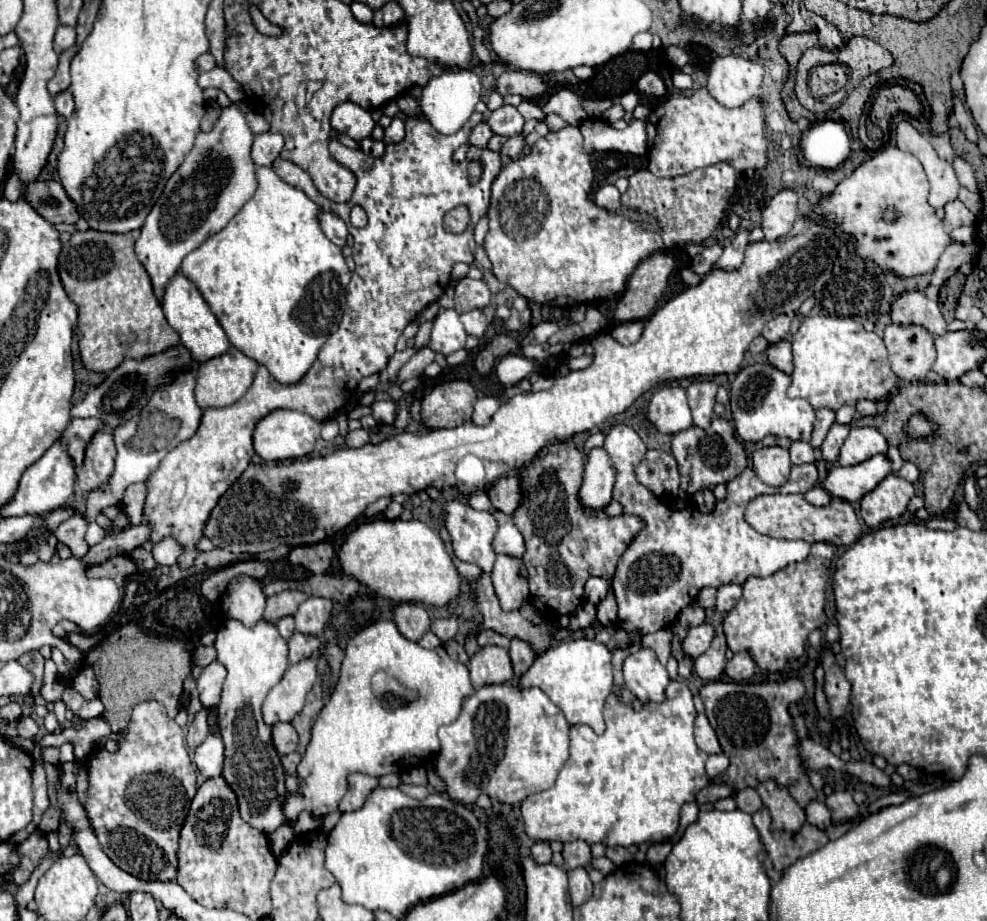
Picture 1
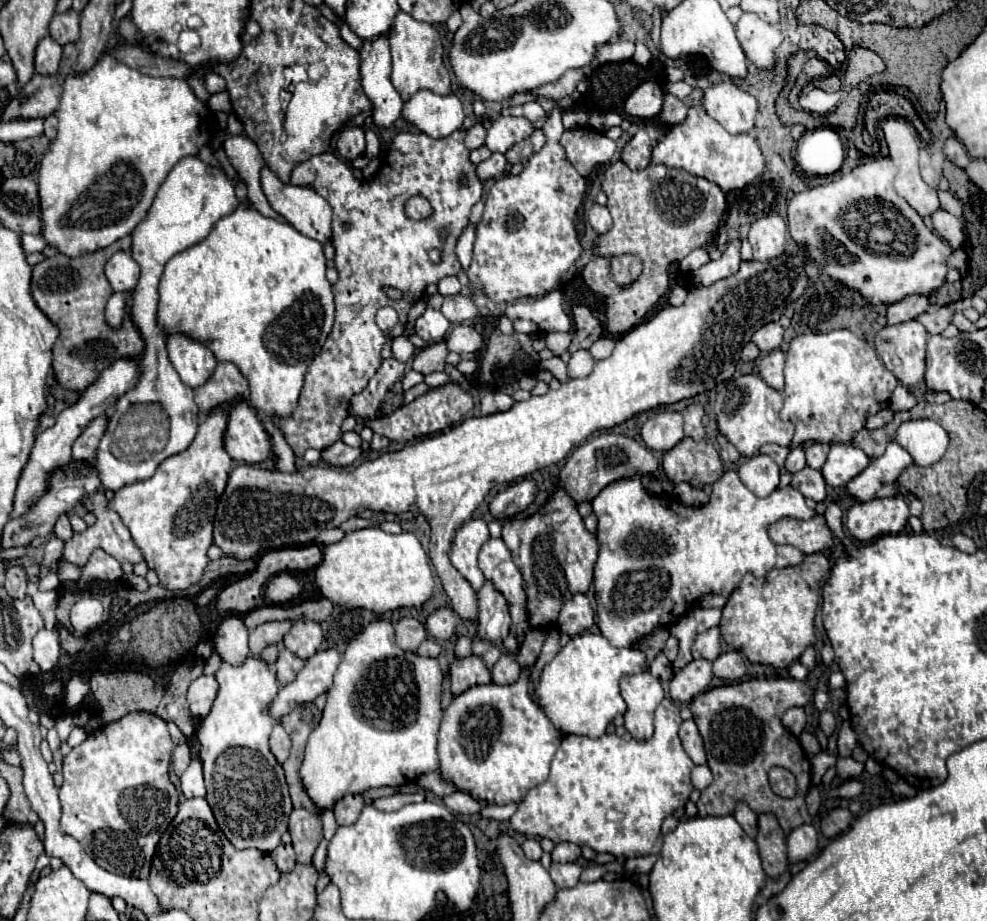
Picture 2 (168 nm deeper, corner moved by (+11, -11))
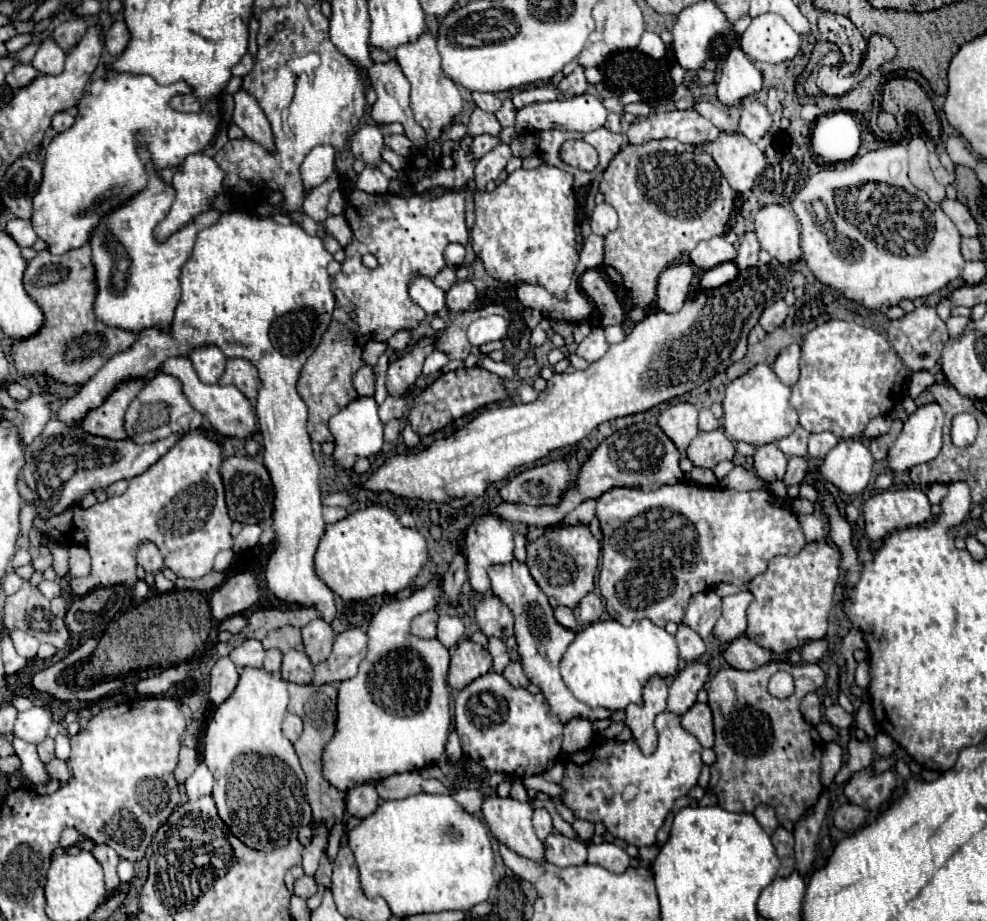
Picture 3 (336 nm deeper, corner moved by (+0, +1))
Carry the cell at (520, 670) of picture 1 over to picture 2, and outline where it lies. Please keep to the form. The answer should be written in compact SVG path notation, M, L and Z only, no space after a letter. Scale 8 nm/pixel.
M503 651L501 653L501 659L495 663L495 667L491 669L491 675L493 675L493 683L495 685L511 685L517 681L519 677L519 671L521 671L521 665L517 663L517 659Z

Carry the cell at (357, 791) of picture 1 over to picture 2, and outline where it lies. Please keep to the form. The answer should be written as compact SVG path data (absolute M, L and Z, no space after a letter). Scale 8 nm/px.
M359 793L355 795L345 795L343 799L339 799L335 803L335 819L337 819L337 825L353 825L359 815L361 815L361 809L365 807L365 801Z

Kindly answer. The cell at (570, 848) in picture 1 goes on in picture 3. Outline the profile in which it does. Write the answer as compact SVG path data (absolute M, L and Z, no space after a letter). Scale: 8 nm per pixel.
M576 819L576 821L572 823L572 827L576 829L576 833L578 833L578 837L580 837L582 841L588 841L588 839L592 839L592 835L594 835L594 825L592 825L590 821Z

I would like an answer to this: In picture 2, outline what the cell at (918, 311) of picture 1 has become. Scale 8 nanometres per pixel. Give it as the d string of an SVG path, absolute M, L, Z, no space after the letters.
M935 305L929 311L917 315L915 321L921 321L921 325L927 329L929 335L937 335L937 333L941 333L949 325L951 315L953 315L953 311L949 307L937 307Z

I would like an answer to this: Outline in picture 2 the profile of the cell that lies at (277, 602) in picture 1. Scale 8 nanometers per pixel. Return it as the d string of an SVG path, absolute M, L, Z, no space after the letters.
M269 621L259 627L255 627L253 633L249 633L249 649L253 655L259 655L267 645L281 643L283 635L289 631L291 621Z

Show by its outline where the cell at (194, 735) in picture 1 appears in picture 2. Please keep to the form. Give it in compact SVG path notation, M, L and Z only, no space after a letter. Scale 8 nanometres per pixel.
M181 741L181 743L175 747L175 751L173 751L173 769L175 769L175 773L181 775L181 773L187 769L189 761L191 761L189 745L187 745L187 741Z

